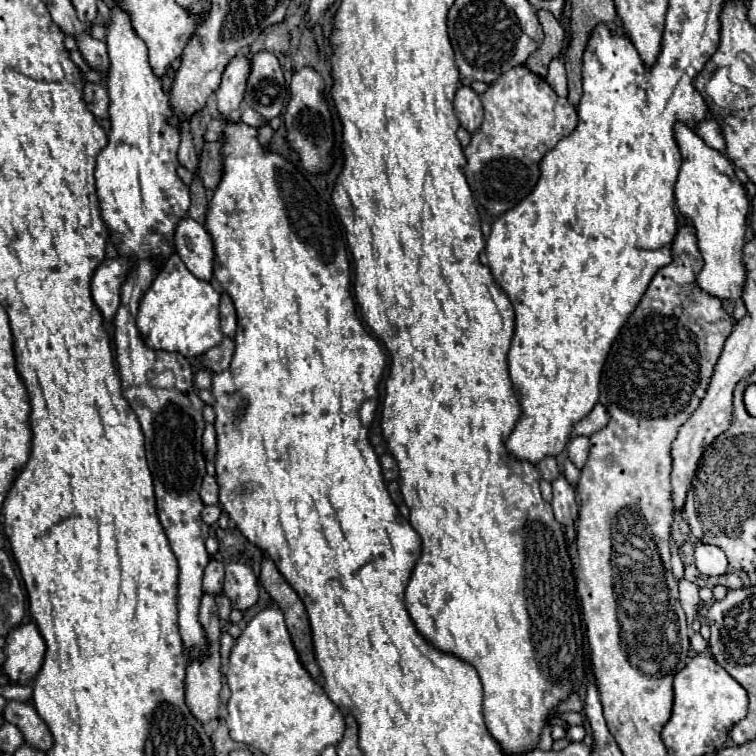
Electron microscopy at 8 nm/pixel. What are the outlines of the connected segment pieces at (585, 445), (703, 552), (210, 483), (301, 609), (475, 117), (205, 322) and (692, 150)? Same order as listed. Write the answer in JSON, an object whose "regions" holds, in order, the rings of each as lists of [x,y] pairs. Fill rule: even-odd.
{"regions":[[[[587,436],[571,438],[571,442],[567,446],[567,454],[569,454],[569,460],[581,470],[583,464],[587,462],[587,456],[589,456],[589,438]]],[[[699,544],[695,548],[695,566],[703,576],[721,576],[727,572],[725,552],[711,544]]],[[[207,474],[203,478],[203,484],[201,484],[201,500],[203,500],[203,504],[219,504],[217,490],[219,490],[219,486],[217,486],[215,478]]],[[[263,560],[261,564],[261,584],[285,614],[287,630],[291,634],[291,640],[299,654],[301,664],[305,666],[305,670],[311,674],[313,680],[319,680],[319,666],[315,662],[313,644],[311,644],[311,628],[309,628],[307,612],[301,598],[285,582],[285,578],[279,574],[277,566],[271,560]]],[[[461,86],[455,94],[453,104],[455,104],[455,116],[459,118],[461,126],[469,134],[475,134],[481,126],[481,120],[483,120],[483,106],[481,106],[479,96],[471,88]]],[[[173,252],[165,266],[155,276],[151,288],[143,294],[137,314],[137,330],[151,350],[177,352],[185,358],[203,356],[213,346],[221,344],[223,332],[219,326],[219,292],[199,278],[195,278],[179,254]]],[[[675,124],[675,138],[683,156],[683,166],[675,184],[675,202],[683,220],[695,228],[697,246],[703,256],[703,268],[695,284],[713,298],[737,302],[743,296],[747,270],[743,264],[743,244],[749,214],[749,198],[737,180],[731,162],[705,142],[685,124]]]]}

